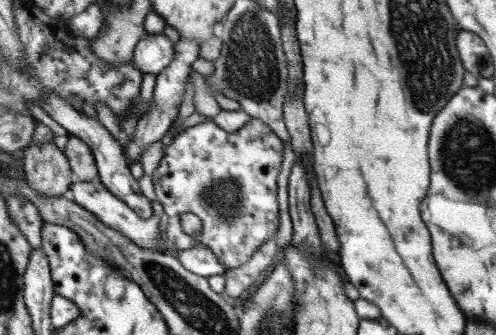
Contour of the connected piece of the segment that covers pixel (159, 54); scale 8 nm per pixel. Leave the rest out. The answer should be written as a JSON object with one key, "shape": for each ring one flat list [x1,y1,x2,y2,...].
{"shape":[[146,33,136,46,132,62,143,73,158,77,173,62,175,46,163,33]]}

